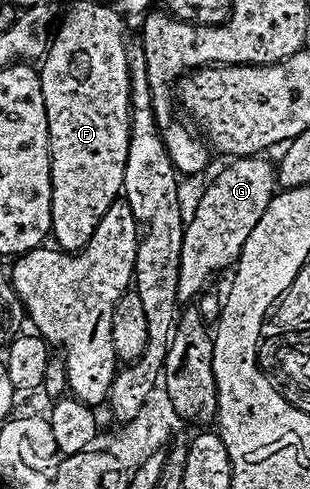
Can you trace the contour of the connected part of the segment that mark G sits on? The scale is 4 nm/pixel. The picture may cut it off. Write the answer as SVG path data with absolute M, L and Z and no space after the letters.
M260 155L237 157L212 181L212 186L200 197L192 217L187 218L182 239L182 251L178 263L178 291L176 300L188 303L212 281L215 273L223 269L231 270L240 258L254 223L262 219L266 207L278 189L278 173L268 161Z

